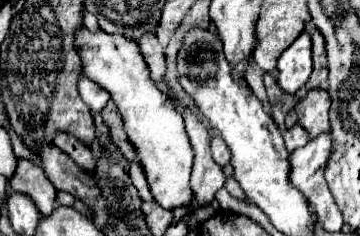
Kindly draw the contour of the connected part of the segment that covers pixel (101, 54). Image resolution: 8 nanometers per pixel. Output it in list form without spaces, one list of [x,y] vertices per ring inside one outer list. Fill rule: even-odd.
[[[81,28],[77,32],[75,46],[83,60],[83,74],[105,88],[119,108],[127,136],[139,152],[155,202],[167,210],[187,206],[191,202],[189,174],[193,164],[193,148],[189,144],[181,114],[171,104],[169,96],[153,84],[137,42],[119,34],[107,34],[103,30],[89,32],[87,28]]]

